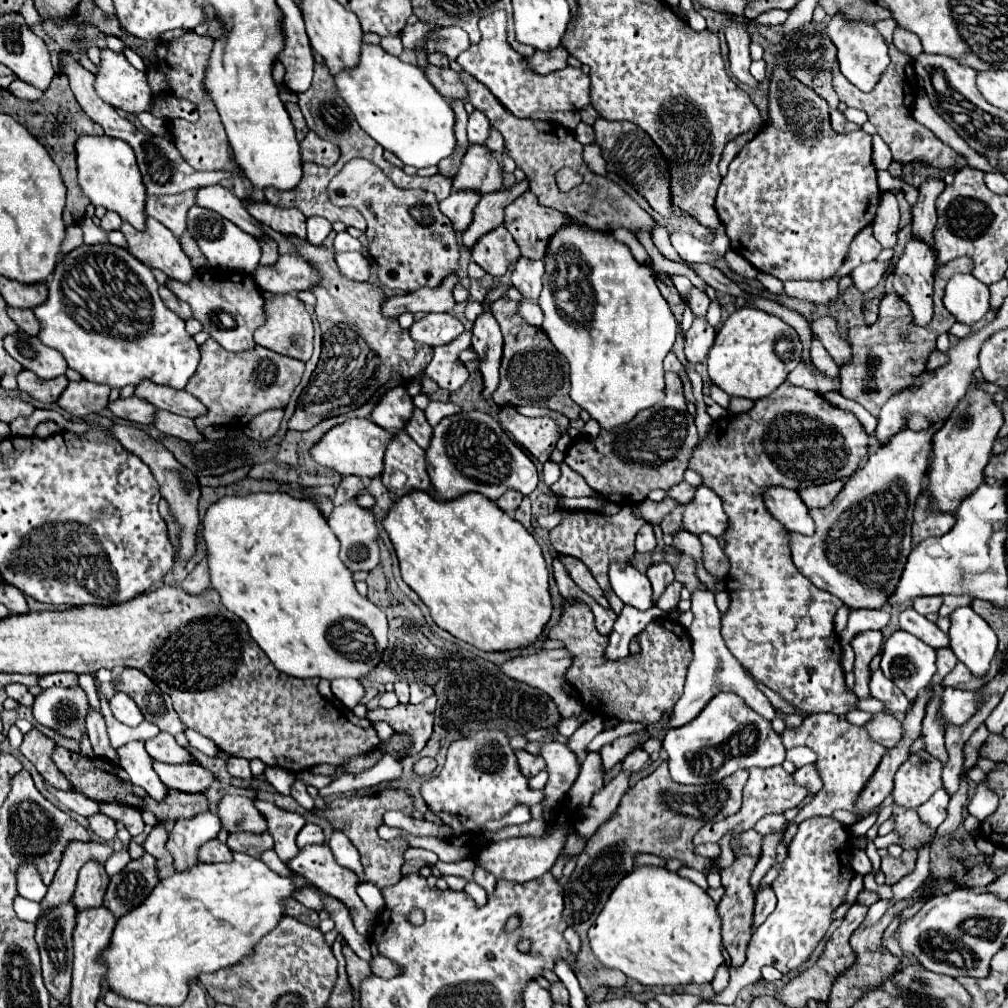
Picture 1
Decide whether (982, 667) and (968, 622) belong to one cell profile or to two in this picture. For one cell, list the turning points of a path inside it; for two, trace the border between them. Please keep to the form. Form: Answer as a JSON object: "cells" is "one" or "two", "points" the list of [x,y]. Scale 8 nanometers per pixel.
{"cells":"one","points":[[968,644]]}

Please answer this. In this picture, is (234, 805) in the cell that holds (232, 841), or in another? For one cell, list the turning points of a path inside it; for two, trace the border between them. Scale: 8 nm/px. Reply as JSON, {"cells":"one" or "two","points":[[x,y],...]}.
{"cells":"two","points":[[229,833],[250,832],[254,835],[261,835],[262,833],[268,831]]}

